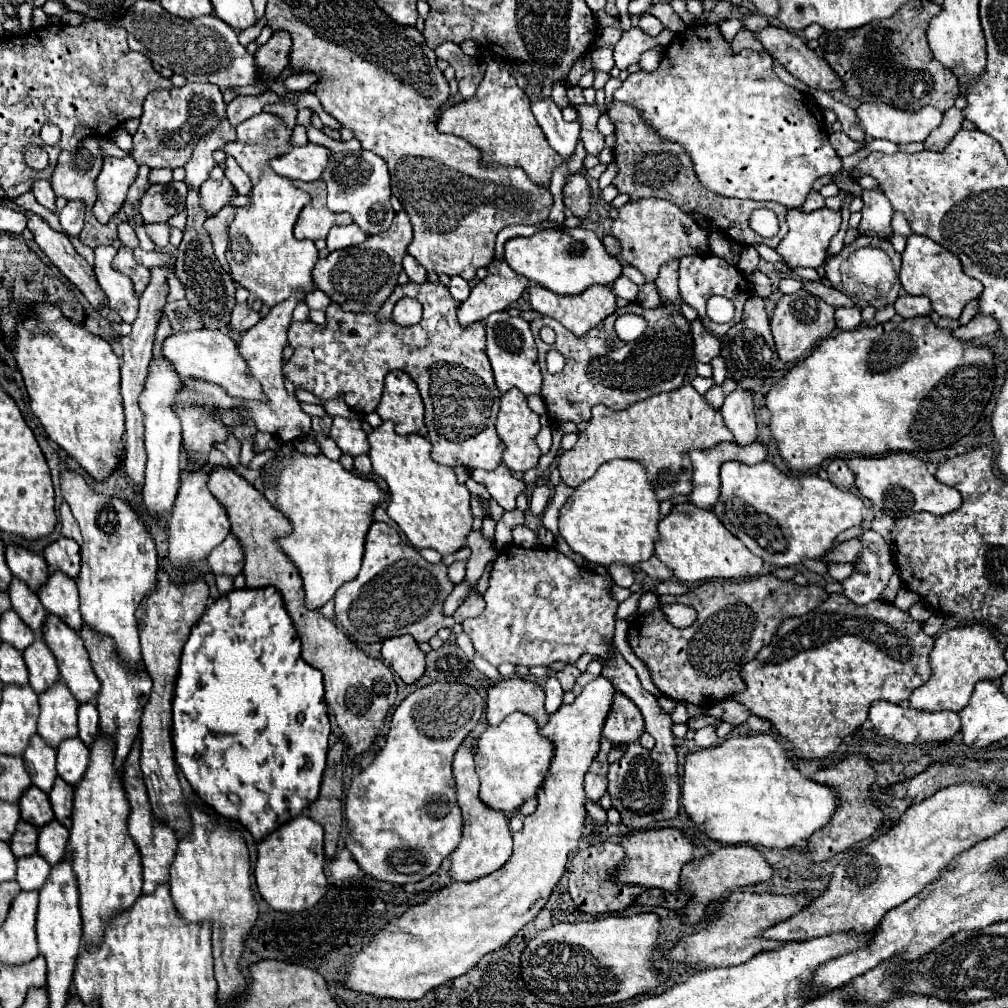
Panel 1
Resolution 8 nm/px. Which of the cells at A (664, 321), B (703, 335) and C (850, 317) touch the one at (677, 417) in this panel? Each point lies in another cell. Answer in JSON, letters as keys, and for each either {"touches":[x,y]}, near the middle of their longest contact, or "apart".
{"A":{"touches":[629,406]},"B":"apart","C":"apart"}

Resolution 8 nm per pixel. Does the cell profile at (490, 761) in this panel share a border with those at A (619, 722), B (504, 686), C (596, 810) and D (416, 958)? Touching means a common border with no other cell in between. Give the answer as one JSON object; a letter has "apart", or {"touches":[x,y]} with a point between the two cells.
{"A":"apart","B":{"touches":[523,713]},"C":"apart","D":{"touches":[551,758]}}

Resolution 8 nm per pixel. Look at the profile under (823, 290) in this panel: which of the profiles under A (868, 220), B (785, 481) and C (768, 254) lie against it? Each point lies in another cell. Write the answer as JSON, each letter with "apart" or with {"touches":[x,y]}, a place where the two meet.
{"A":"apart","B":"apart","C":"apart"}

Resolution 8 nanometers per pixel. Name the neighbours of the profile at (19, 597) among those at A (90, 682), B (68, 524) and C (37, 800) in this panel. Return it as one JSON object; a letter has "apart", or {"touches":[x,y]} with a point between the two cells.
{"A":{"touches":[43,625]},"B":"apart","C":"apart"}

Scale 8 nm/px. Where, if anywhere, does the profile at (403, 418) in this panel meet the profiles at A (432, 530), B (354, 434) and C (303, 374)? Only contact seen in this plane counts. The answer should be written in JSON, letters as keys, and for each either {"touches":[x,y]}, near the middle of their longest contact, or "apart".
{"A":{"touches":[403,434]},"B":"apart","C":{"touches":[417,389]}}

